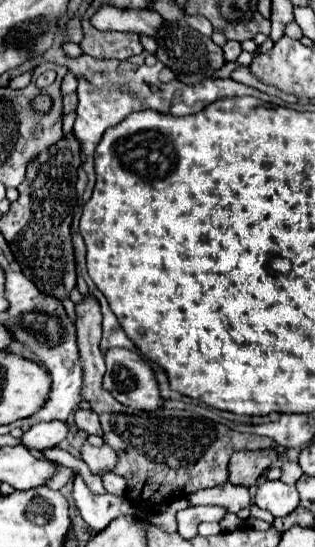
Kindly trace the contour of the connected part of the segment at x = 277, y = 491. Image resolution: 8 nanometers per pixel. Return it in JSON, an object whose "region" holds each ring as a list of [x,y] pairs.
{"region":[[[263,481],[257,487],[253,501],[257,507],[271,511],[275,517],[283,517],[299,505],[299,493],[295,485],[287,485],[281,481]]]}

